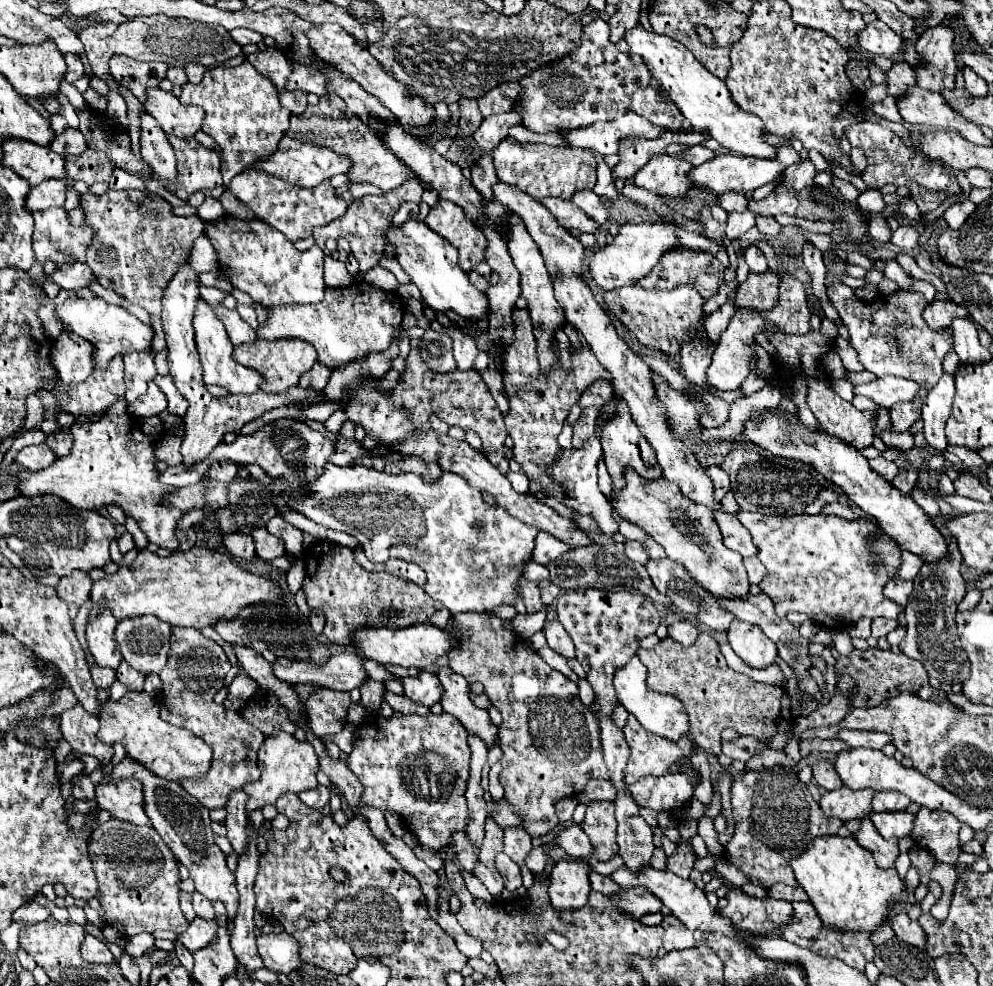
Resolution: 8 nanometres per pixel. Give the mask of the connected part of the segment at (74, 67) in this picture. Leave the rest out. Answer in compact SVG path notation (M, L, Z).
M66 54L64 60L66 60L66 64L68 64L66 82L72 84L72 82L76 82L76 80L84 74L84 64L82 64L82 60L80 60L78 56L74 56L74 54Z

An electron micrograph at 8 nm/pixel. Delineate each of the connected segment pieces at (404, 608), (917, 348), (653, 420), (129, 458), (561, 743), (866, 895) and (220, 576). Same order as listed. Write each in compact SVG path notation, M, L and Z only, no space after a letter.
M320 540L306 550L304 560L306 578L302 582L302 588L306 592L306 602L310 610L320 610L324 614L324 636L332 644L338 644L342 648L352 646L350 638L358 628L404 628L422 622L446 628L450 622L450 610L426 596L426 592L420 586L410 584L388 572L366 572L354 560L354 552L346 546Z
M840 282L828 286L830 302L834 304L842 324L848 328L850 344L858 352L858 360L862 366L876 374L876 376L902 376L908 380L918 382L920 390L918 396L910 402L896 404L890 408L892 428L902 432L910 430L910 426L920 418L922 412L922 400L928 394L928 390L938 382L942 376L942 360L952 350L952 328L946 330L930 330L928 324L922 318L924 308L928 306L928 300L920 292L912 290L898 290L890 296L876 296L870 302L864 302L856 296L856 292Z
M504 182L494 184L494 200L504 204L506 208L510 208L526 224L530 236L534 238L534 242L538 244L538 248L540 248L540 252L544 256L548 274L552 278L554 296L560 302L560 306L564 308L566 322L576 326L576 330L582 334L584 342L592 348L592 352L596 354L600 364L612 374L612 388L614 388L616 396L622 396L622 400L628 404L640 432L646 436L646 440L656 450L656 458L658 458L658 464L662 468L664 478L676 482L684 496L688 496L694 502L704 504L704 506L714 510L714 520L718 522L718 526L722 530L722 540L724 540L726 548L742 554L744 558L746 556L756 556L758 550L752 544L750 532L742 526L742 522L734 514L722 512L720 504L716 504L712 500L712 492L714 492L712 480L704 474L704 468L696 462L692 450L678 436L674 436L674 432L670 430L670 426L666 422L664 406L654 398L654 386L650 382L650 368L616 334L616 328L614 328L614 322L612 322L610 314L596 302L596 298L594 298L594 294L592 294L592 290L590 290L590 286L586 282L586 276L584 276L586 248L582 246L582 242L574 234L570 234L562 224L558 224L558 220L552 216L552 212L546 206L542 206L538 200L526 196L524 192L520 192L518 188L514 188L510 184L504 184Z
M124 398L108 408L106 416L102 416L98 422L74 424L70 432L74 436L72 452L66 458L54 460L54 464L42 472L22 470L18 474L20 494L30 498L54 494L82 510L100 510L116 504L126 516L138 522L140 530L150 538L152 544L176 550L176 524L186 512L154 504L154 500L162 500L166 492L176 492L176 488L160 482L160 474L156 470L158 458L154 456L154 438L144 434L140 422L126 412Z
M466 612L456 614L452 632L460 634L460 648L448 652L450 668L464 676L470 684L472 680L480 680L484 684L484 694L490 702L500 710L502 724L500 724L500 748L502 748L502 772L500 784L506 792L506 800L516 808L518 814L524 816L524 830L530 836L544 836L556 824L558 818L554 814L554 804L564 796L574 796L584 790L590 780L604 778L608 780L610 772L606 772L606 764L602 760L602 746L600 746L600 732L598 720L588 706L584 706L578 698L578 684L568 680L558 670L550 668L538 652L534 652L526 642L510 628L504 626L500 618L494 614L480 614L480 612Z
M816 836L800 856L790 860L790 868L826 928L874 932L886 922L890 904L900 898L904 886L894 868L876 868L872 852L862 848L852 836Z
M202 546L186 552L176 550L168 558L140 550L132 564L122 564L114 576L94 582L90 592L90 600L100 610L112 610L116 620L154 614L172 626L190 626L196 630L214 626L218 620L236 618L240 608L256 602L280 602L280 598L280 588L272 580L254 576L234 564L230 556Z

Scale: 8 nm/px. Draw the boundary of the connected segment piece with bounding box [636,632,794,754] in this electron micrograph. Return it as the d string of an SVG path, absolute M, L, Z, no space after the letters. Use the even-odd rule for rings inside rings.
M700 632L694 646L688 648L662 638L652 650L638 648L636 654L648 666L648 686L654 692L672 694L682 700L690 722L690 736L708 754L720 754L720 732L724 728L732 728L740 736L754 736L764 744L774 734L790 732L792 728L794 716L790 712L788 692L776 684L762 684L746 674L734 672L708 632Z

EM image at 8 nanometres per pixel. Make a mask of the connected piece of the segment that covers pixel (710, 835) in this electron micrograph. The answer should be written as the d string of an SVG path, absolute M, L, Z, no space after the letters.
M702 816L702 818L700 818L700 824L698 824L698 834L704 838L704 842L706 842L710 854L722 854L724 848L718 844L718 834L716 834L712 822L714 822L712 818Z

